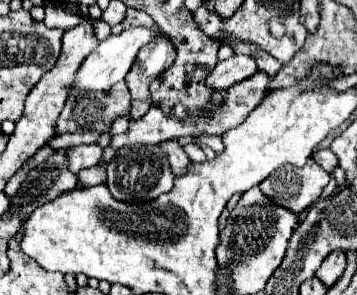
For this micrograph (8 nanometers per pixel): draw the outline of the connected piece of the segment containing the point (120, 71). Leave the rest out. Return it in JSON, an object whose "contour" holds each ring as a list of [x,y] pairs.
{"contour":[[[128,28],[120,36],[108,36],[104,42],[98,44],[98,48],[84,60],[84,64],[78,68],[76,78],[72,82],[72,90],[108,90],[116,82],[124,80],[128,74],[128,68],[132,66],[132,60],[136,60],[136,52],[148,44],[148,40],[154,40],[156,32],[150,28]]]}

